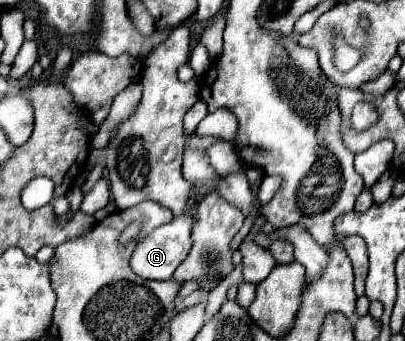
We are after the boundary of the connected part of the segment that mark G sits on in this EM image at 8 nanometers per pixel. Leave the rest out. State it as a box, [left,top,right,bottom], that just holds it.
[129,210,195,280]

